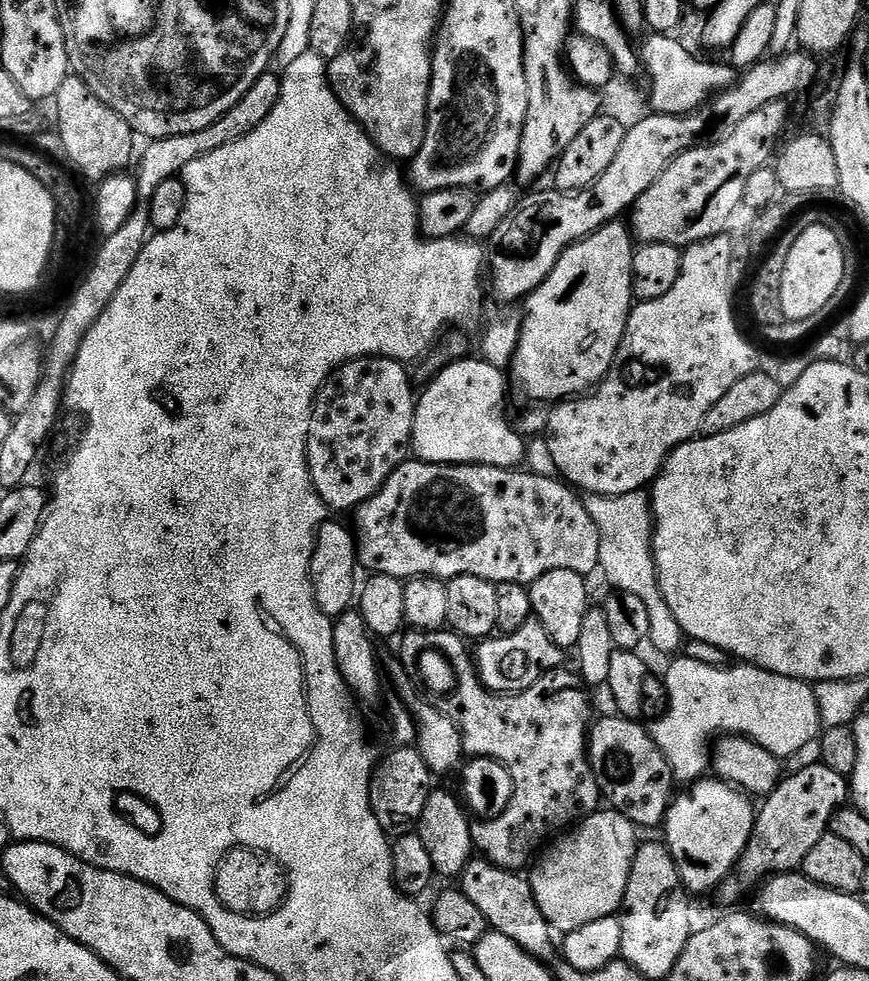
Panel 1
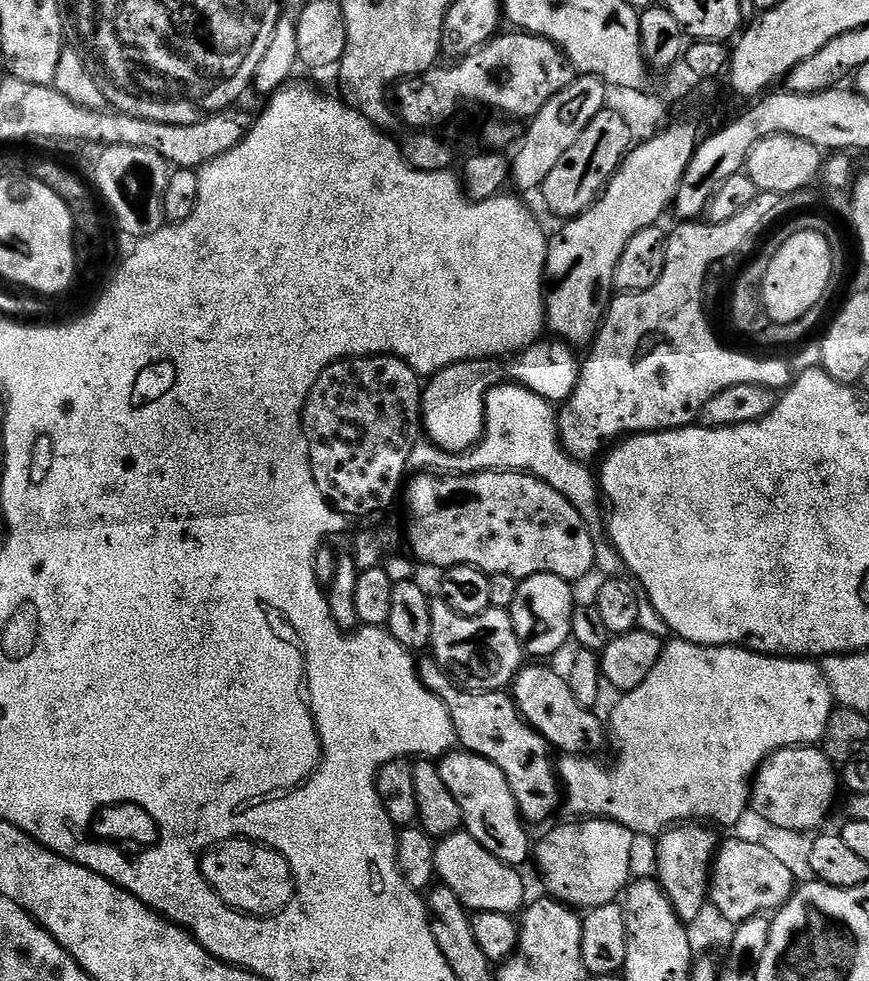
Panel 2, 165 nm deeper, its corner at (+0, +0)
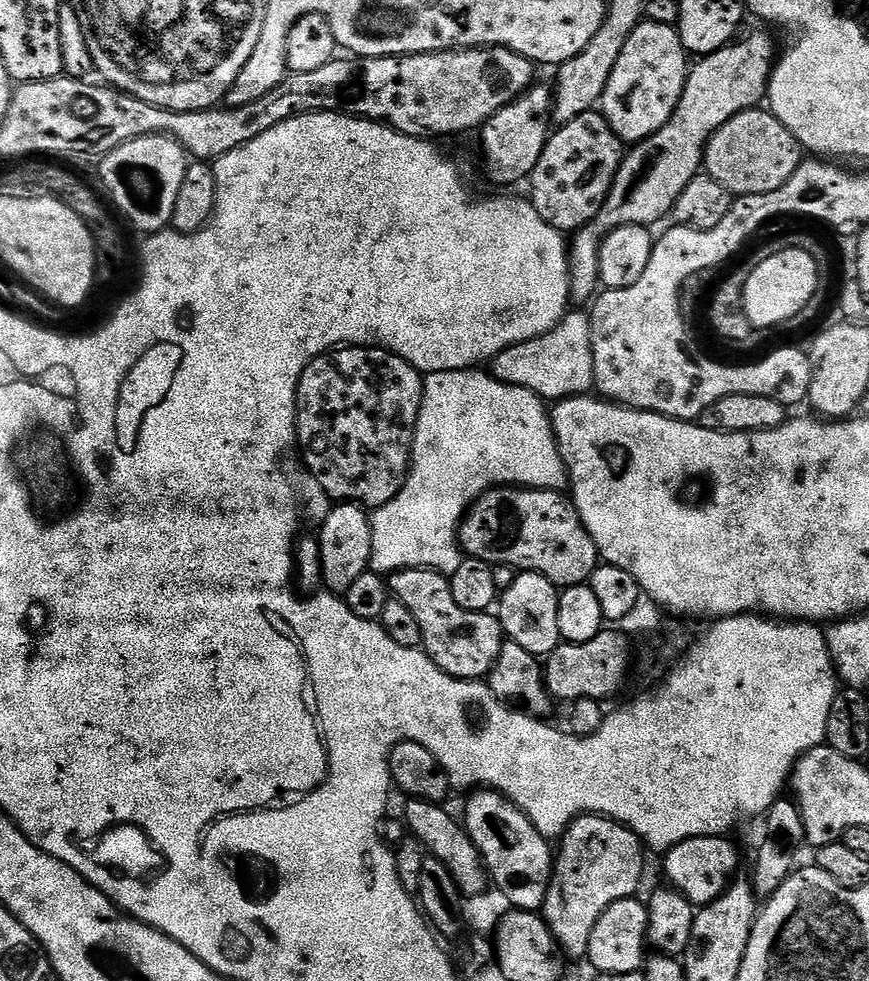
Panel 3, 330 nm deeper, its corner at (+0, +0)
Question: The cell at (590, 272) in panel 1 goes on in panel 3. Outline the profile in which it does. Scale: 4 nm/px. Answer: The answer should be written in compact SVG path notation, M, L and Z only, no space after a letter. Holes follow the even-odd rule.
M756 32L749 40L733 42L717 52L697 59L691 65L688 73L688 81L682 90L682 98L666 126L658 130L648 140L635 145L632 152L623 157L620 161L620 169L612 183L612 189L604 200L604 209L599 212L585 228L571 237L568 250L568 286L573 301L591 301L597 295L600 275L598 274L598 254L600 243L606 238L608 232L613 232L623 224L643 224L645 226L656 226L663 216L667 217L672 211L674 202L678 202L678 194L690 186L690 182L698 175L701 175L704 163L704 150L708 146L708 140L712 133L726 126L730 118L734 118L740 112L746 112L755 108L768 95L768 79L772 76L772 69L778 59L778 48L772 45L772 40L764 32Z

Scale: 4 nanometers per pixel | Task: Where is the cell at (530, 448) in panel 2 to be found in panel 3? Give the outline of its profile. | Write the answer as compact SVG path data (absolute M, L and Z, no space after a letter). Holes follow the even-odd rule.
M479 367L463 368L462 370L450 370L449 372L430 372L424 376L424 389L422 390L422 406L418 410L418 422L416 433L412 443L412 463L408 465L408 475L404 477L404 485L398 490L398 494L390 502L375 509L372 517L372 563L371 571L381 574L391 574L400 568L432 568L435 572L450 574L458 570L462 559L460 547L460 523L464 521L464 515L475 504L479 496L485 492L491 492L493 488L515 486L517 488L544 488L547 492L564 490L569 487L568 468L564 465L562 454L556 445L556 435L552 433L552 418L545 401L534 395L530 390L522 386L510 386L503 384L501 380L495 380L487 371Z

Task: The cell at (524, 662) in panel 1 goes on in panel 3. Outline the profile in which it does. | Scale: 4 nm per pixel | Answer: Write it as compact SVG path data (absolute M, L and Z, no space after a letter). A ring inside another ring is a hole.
M400 568L387 577L388 591L395 599L402 602L402 606L410 606L410 612L418 621L422 629L422 648L428 653L439 668L459 680L483 681L488 672L498 662L498 654L505 642L504 630L500 621L491 611L471 612L462 610L458 602L452 597L452 582L445 573L435 572L432 568Z

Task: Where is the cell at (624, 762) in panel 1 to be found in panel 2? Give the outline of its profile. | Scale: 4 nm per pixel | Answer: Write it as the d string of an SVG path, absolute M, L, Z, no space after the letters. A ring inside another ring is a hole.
M532 662L521 668L510 685L510 695L524 721L542 734L557 753L582 756L600 754L596 752L602 751L604 744L606 748L605 721L603 724L593 709L582 707L578 698L574 698L574 690L570 690L567 679L554 674L547 663Z

